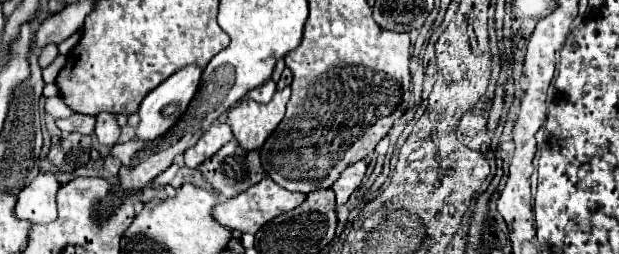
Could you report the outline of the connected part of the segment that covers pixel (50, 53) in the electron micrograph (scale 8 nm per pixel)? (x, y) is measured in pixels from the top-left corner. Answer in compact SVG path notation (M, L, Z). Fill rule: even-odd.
M48 44L48 46L40 52L40 56L38 56L38 64L40 64L40 68L46 68L56 56L58 56L56 44Z

